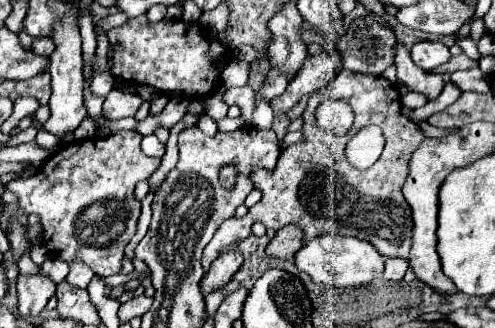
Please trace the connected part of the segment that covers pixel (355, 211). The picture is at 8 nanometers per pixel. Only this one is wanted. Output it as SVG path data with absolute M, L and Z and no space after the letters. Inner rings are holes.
M343 69L337 79L325 89L325 93L339 93L339 97L343 95L343 99L349 101L353 113L355 113L355 123L351 127L351 131L347 133L347 137L333 137L329 133L317 131L315 127L315 109L317 109L317 101L321 99L321 95L311 95L307 109L303 111L303 141L289 145L281 151L279 155L279 163L275 167L275 171L271 171L263 183L257 187L263 193L261 203L257 203L255 207L249 209L249 213L241 219L227 219L215 233L215 237L209 241L209 245L203 249L203 269L205 273L211 265L211 261L215 261L219 257L219 253L231 245L237 245L241 241L245 241L251 235L251 225L255 221L263 223L269 229L281 229L289 223L295 223L303 229L305 239L313 239L325 233L335 233L335 235L351 235L357 239L365 239L369 241L381 255L385 257L409 257L409 249L411 249L411 231L413 231L413 215L411 215L411 207L405 201L401 187L409 175L409 159L413 155L413 151L425 141L425 133L421 131L421 127L417 123L413 123L409 117L405 117L401 113L401 101L399 101L399 91L397 87L393 89L393 85L385 79L385 77L375 77L375 75L357 75L353 71ZM363 125L379 125L383 129L383 135L387 139L385 149L381 153L381 157L377 159L377 163L367 169L367 171L359 171L355 167L351 167L345 159L345 139L351 139Z

